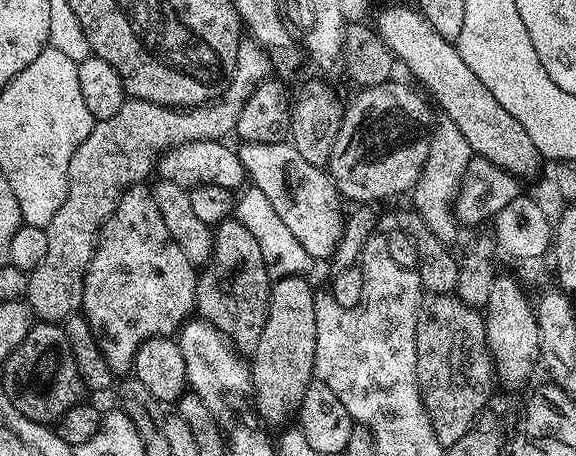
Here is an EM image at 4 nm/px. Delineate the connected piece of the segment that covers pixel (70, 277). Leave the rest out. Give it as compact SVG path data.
M129 98L119 108L119 112L115 112L115 116L94 121L93 130L87 140L83 140L83 144L75 148L75 156L71 156L67 200L63 200L63 208L55 212L51 224L45 227L47 256L43 256L39 268L28 271L27 274L29 283L25 289L25 298L34 315L40 321L61 324L81 310L85 273L93 259L93 249L97 247L97 235L101 232L102 224L111 216L124 191L144 183L145 177L154 173L162 152L170 146L178 146L184 142L220 142L228 139L228 134L232 135L236 129L235 123L225 122L225 114L205 114L205 110L200 106L190 106L186 112L181 108L160 106L138 98Z

